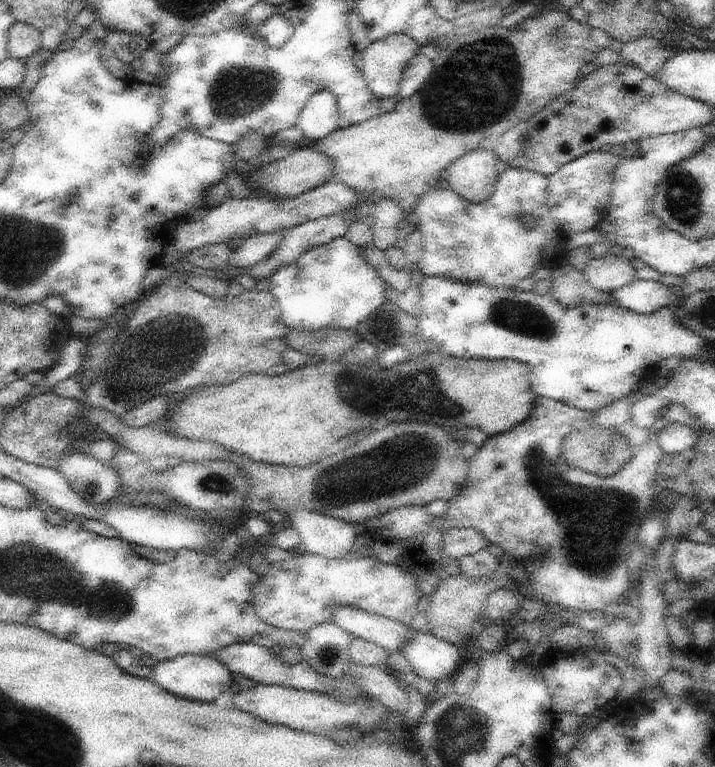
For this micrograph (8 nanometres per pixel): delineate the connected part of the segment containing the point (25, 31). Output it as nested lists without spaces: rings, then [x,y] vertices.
[[[16,21],[10,28],[8,48],[11,57],[25,60],[35,52],[43,50],[42,35],[31,25]]]

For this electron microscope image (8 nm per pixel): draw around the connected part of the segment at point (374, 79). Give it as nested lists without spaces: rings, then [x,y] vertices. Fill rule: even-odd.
[[[393,34],[373,41],[364,50],[360,70],[378,100],[398,96],[408,62],[420,53],[420,47],[408,34]]]

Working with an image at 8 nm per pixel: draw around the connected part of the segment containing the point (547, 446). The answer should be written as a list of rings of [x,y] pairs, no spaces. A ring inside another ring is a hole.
[[[536,395],[534,410],[524,422],[509,431],[501,432],[488,440],[469,460],[469,472],[462,484],[462,490],[456,498],[449,501],[444,515],[443,528],[474,528],[484,534],[493,546],[500,546],[506,554],[514,556],[518,562],[530,560],[534,550],[548,552],[552,558],[538,558],[534,564],[528,564],[528,580],[522,582],[516,592],[520,599],[539,598],[546,603],[553,602],[577,613],[603,613],[608,615],[610,608],[624,598],[635,593],[636,573],[628,564],[630,548],[637,540],[643,519],[651,512],[659,498],[656,487],[656,473],[660,473],[660,464],[665,455],[658,442],[658,432],[669,424],[680,423],[698,427],[698,420],[682,404],[670,404],[668,412],[649,429],[648,442],[640,448],[638,454],[616,474],[602,477],[580,468],[572,468],[562,454],[564,439],[578,429],[594,424],[595,412],[580,410],[563,402]]]

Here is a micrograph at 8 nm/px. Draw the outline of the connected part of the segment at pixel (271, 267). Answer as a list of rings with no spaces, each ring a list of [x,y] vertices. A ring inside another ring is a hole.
[[[333,214],[305,222],[287,230],[280,246],[264,260],[260,260],[247,274],[254,278],[270,278],[278,272],[280,266],[290,266],[298,261],[302,254],[317,246],[324,246],[338,237],[344,237],[352,220],[346,214]]]

